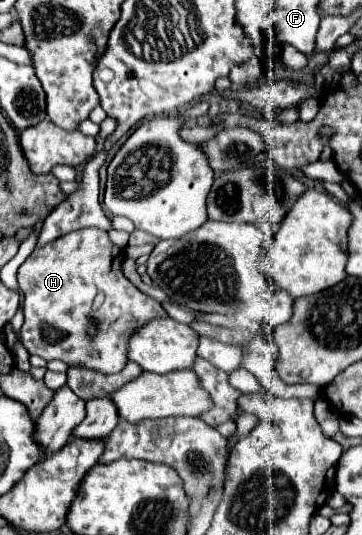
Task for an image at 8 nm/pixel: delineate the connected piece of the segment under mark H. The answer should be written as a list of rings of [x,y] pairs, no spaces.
[[[97,228],[69,232],[65,238],[57,238],[57,242],[49,242],[49,246],[43,246],[41,250],[33,250],[33,254],[21,264],[17,272],[25,298],[25,324],[21,328],[21,340],[29,354],[37,354],[45,360],[63,360],[69,366],[81,366],[103,374],[121,372],[129,362],[129,338],[147,322],[155,318],[167,318],[167,312],[155,298],[143,294],[123,276],[123,260],[123,250],[109,240],[105,230]]]

